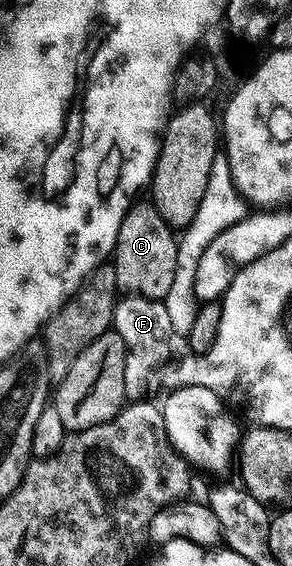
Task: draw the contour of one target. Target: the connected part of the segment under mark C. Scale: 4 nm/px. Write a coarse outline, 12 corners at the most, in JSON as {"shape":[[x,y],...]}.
{"shape":[[151,202],[134,203],[111,263],[122,293],[164,300],[178,237]]}

